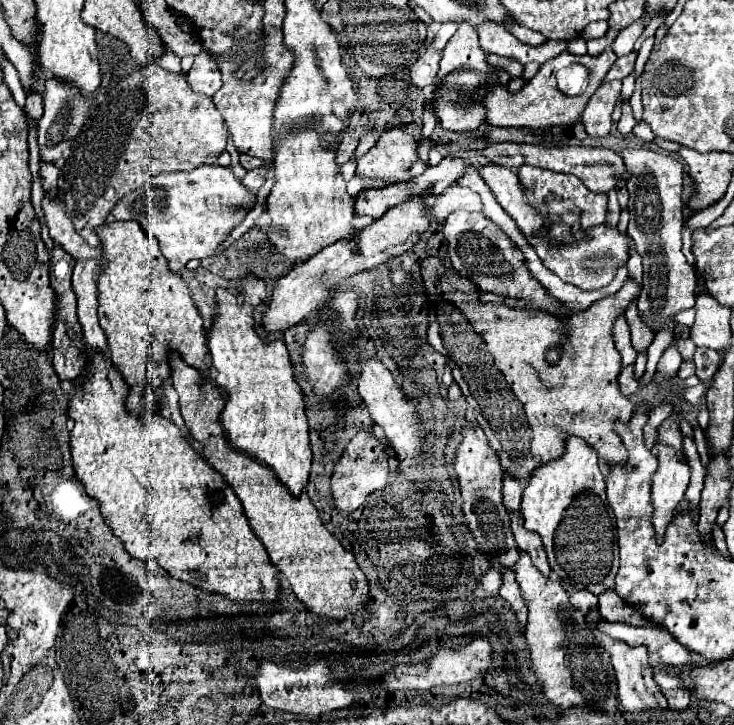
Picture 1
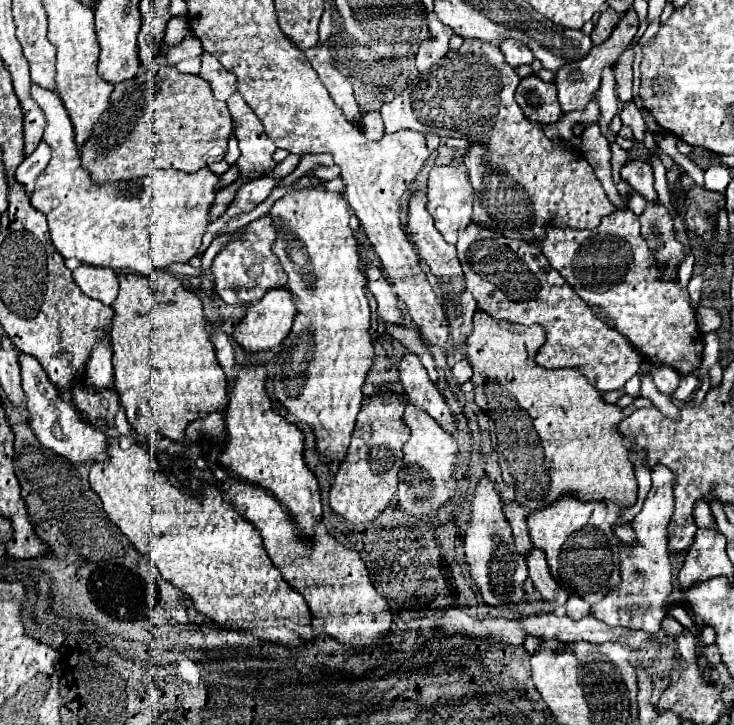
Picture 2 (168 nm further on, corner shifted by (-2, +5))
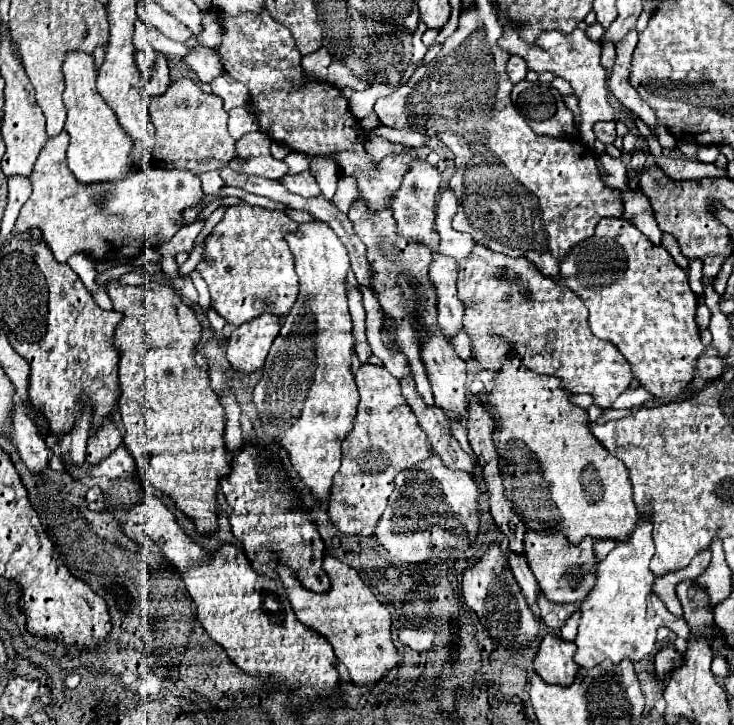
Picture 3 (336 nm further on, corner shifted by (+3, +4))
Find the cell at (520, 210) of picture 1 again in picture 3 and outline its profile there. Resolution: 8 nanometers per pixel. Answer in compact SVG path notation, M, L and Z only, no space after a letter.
M605 217L597 223L595 235L581 241L563 257L561 283L577 293L589 309L589 327L595 337L611 341L629 361L633 377L657 399L671 401L681 395L695 377L695 363L703 353L699 329L695 323L697 297L689 289L687 271L661 247L653 245L633 223L619 217Z

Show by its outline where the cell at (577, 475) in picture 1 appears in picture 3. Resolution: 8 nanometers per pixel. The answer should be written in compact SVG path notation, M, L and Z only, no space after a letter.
M533 531L525 533L525 555L529 559L529 567L539 583L539 589L545 593L549 601L555 603L581 603L587 599L587 593L595 587L597 581L597 557L595 557L595 541L585 537L579 545L571 545L563 533L559 531Z

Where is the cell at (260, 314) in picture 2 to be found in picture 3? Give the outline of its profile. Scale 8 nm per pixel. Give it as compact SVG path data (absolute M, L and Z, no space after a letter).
M263 313L263 317L255 317L255 321L239 325L227 339L229 363L243 373L259 369L279 333L279 325L281 317L271 317L271 313Z

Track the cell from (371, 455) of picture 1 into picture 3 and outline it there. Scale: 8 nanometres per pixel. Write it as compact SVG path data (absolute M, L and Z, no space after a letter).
M361 365L355 371L361 395L353 431L345 437L343 463L337 471L329 497L329 519L345 535L371 535L381 519L399 471L415 467L429 457L431 445L401 395L399 381L383 365Z

